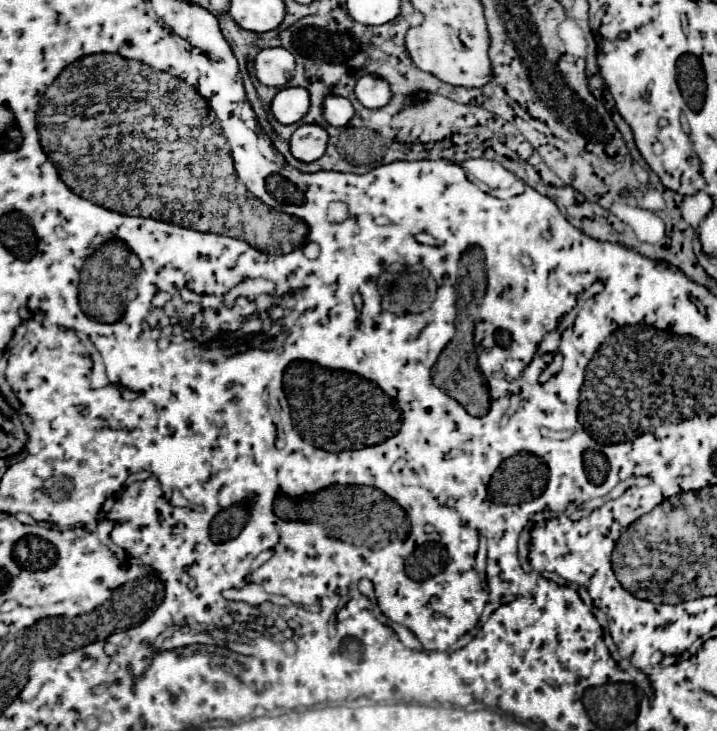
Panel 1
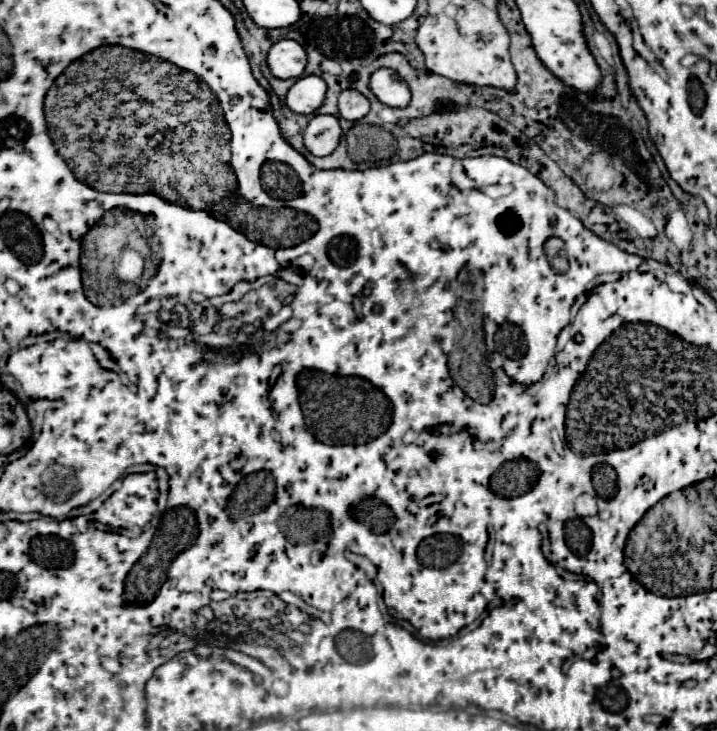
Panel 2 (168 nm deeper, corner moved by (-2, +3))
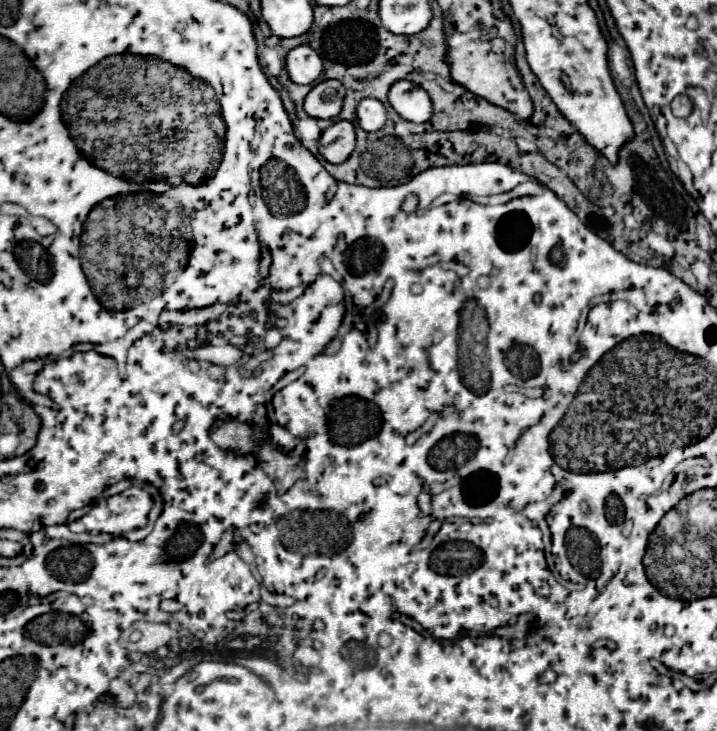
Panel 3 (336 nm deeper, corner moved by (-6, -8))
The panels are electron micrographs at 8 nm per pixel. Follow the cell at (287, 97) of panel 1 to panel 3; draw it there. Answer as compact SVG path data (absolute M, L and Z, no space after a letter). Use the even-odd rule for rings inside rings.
M324 80L308 92L304 100L304 112L312 118L334 118L342 108L342 100L344 86L338 80Z

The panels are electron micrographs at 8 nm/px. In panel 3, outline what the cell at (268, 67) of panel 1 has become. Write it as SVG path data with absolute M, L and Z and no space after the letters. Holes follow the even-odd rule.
M298 46L286 56L286 72L296 84L314 84L322 72L322 60L310 46Z

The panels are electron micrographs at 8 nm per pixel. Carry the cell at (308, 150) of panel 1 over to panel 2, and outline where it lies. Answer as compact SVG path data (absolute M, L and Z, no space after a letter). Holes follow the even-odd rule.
M316 115L304 129L304 145L312 155L324 157L336 149L342 127L336 115Z

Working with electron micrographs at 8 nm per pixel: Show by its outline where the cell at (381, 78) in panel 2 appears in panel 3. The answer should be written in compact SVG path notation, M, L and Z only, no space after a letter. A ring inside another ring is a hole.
M398 80L388 90L390 106L410 122L426 122L432 116L430 96L410 80Z

